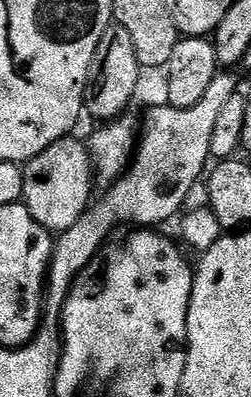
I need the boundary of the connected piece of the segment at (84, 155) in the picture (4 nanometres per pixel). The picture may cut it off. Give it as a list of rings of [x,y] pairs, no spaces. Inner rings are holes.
[[[68,137],[49,145],[37,157],[33,157],[23,167],[23,176],[25,177],[25,189],[21,200],[23,206],[29,209],[29,213],[40,223],[48,233],[62,233],[68,231],[82,215],[88,214],[92,206],[91,200],[91,179],[93,183],[93,164],[91,162],[91,153],[86,142],[83,143],[76,137]]]

